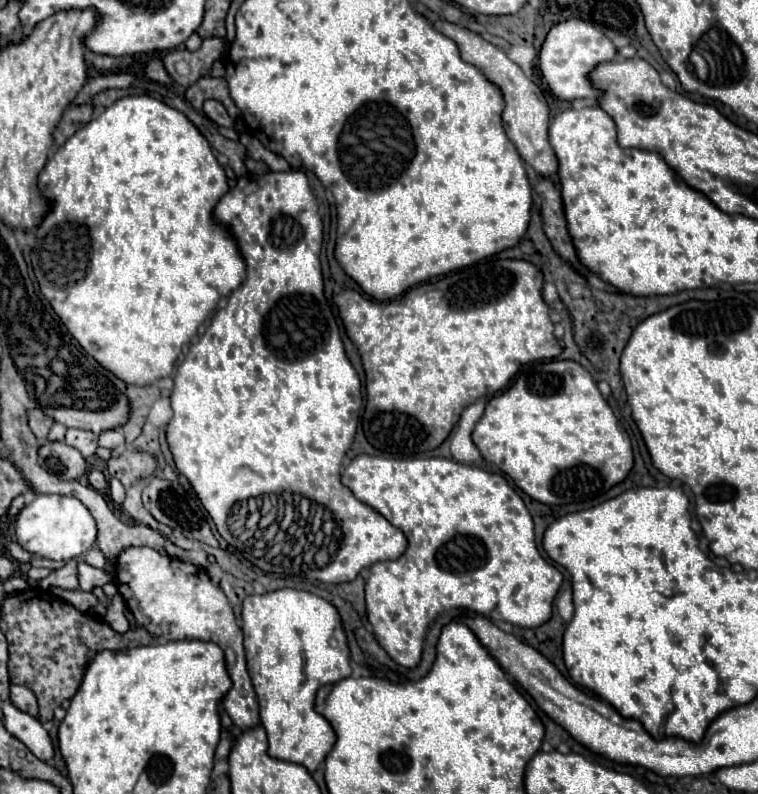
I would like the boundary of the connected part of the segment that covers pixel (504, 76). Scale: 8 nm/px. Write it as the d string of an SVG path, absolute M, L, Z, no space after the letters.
M437 20L433 22L433 26L445 34L447 38L451 38L459 52L461 52L461 58L469 64L473 64L475 68L479 68L485 78L489 82L493 82L501 92L503 92L503 100L505 100L505 110L503 110L503 128L509 136L509 140L515 144L515 148L519 150L521 158L533 166L533 170L539 174L539 176L549 176L553 180L557 180L557 158L555 158L555 152L547 140L547 126L549 126L549 106L547 106L547 100L543 96L543 92L539 90L539 86L535 82L531 82L523 70L507 56L505 50L497 48L495 44L483 40L479 34L459 26L459 24L453 24L453 22L447 22L447 20Z

